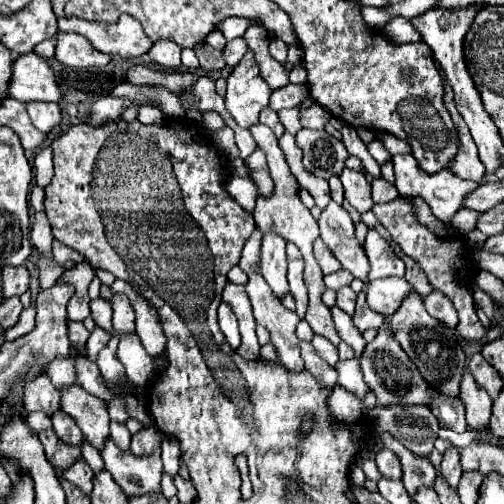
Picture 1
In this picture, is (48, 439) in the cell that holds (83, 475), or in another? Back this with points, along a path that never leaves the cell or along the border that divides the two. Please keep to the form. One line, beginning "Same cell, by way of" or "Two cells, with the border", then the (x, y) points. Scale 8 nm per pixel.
Two cells, with the border (59, 474), (63, 470), (66, 470), (67, 468), (73, 466), (75, 462), (81, 461), (83, 459)

